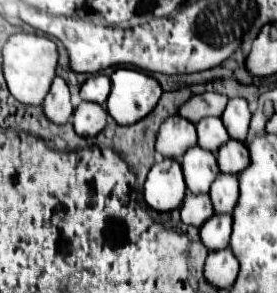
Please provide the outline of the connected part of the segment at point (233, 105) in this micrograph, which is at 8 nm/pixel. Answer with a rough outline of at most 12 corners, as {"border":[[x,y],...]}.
{"border":[[229,99],[221,121],[231,139],[245,141],[249,103]]}

